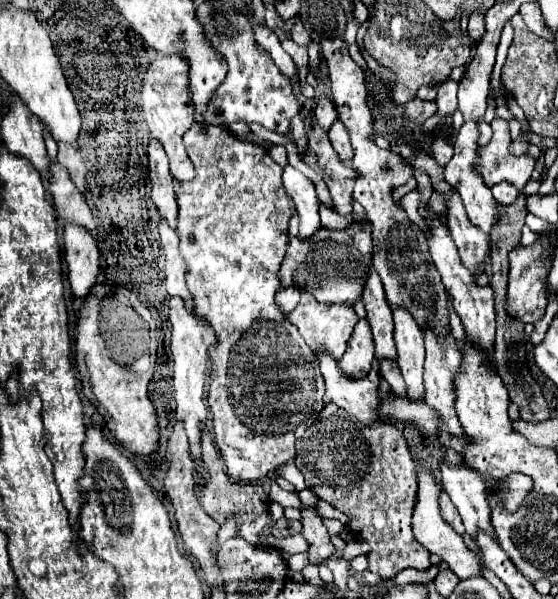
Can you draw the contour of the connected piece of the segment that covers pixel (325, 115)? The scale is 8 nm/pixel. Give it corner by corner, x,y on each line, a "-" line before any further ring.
321,96
315,104
315,114
317,114
317,122
325,124
325,130
329,130
329,126
333,124
333,120
337,118
337,110
333,106
333,102
327,96

